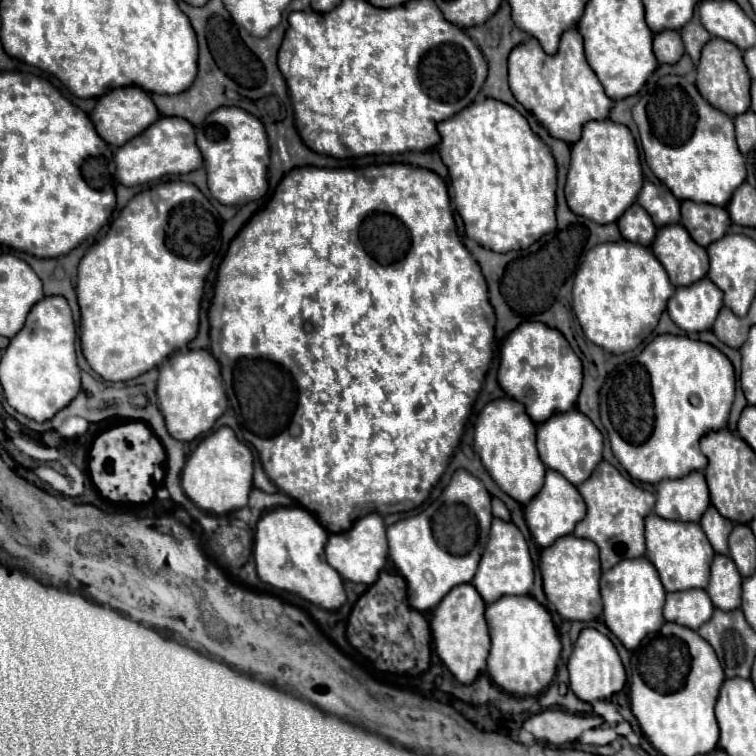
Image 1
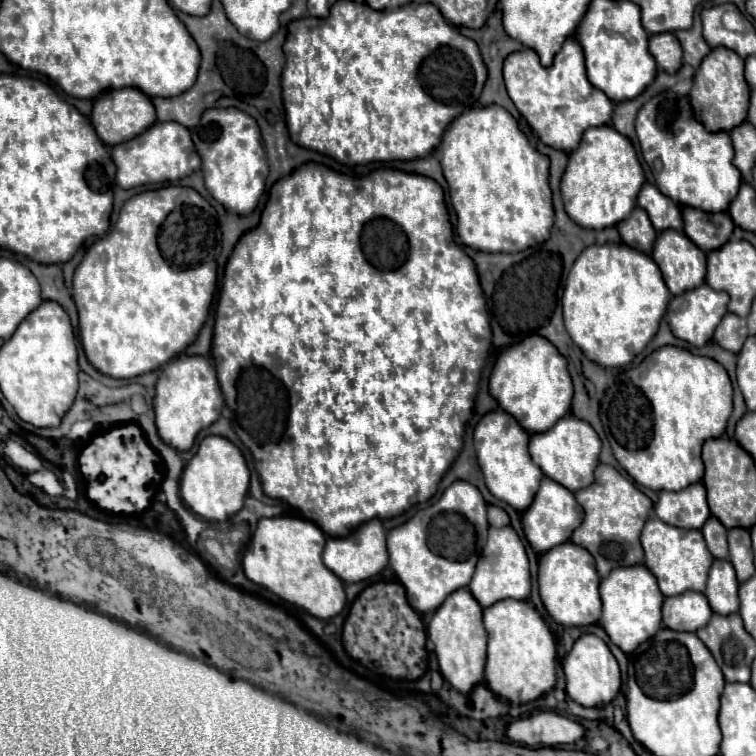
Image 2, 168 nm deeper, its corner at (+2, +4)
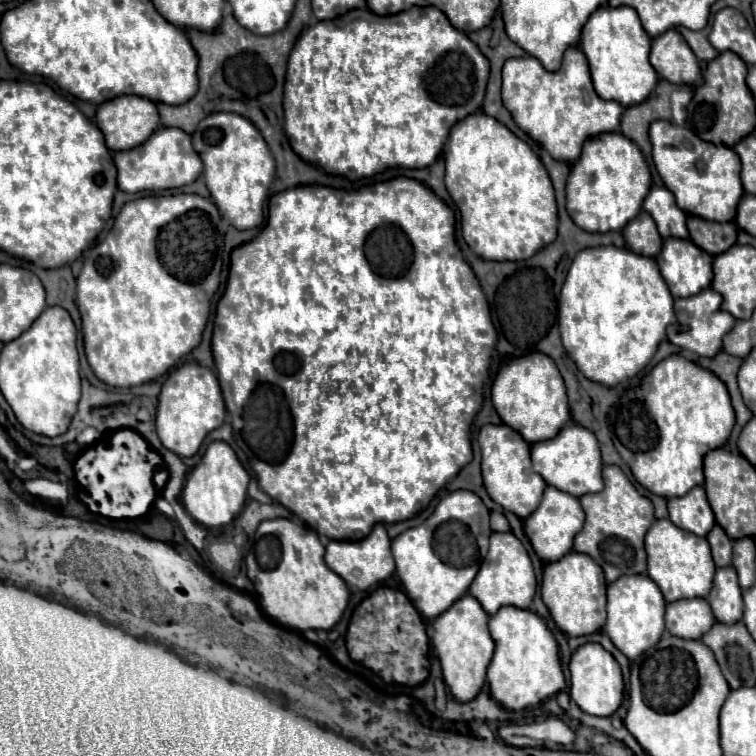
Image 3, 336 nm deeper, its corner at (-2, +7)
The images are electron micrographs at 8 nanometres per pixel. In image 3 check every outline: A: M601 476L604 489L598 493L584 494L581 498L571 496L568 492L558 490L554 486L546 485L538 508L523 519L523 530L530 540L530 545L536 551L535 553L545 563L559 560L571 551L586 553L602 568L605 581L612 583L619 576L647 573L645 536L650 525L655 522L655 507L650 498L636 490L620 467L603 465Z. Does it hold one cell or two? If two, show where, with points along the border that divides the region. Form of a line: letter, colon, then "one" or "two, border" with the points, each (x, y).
A: two, border (579, 498), (578, 500), (584, 513), (584, 520), (581, 529), (573, 538), (573, 550)

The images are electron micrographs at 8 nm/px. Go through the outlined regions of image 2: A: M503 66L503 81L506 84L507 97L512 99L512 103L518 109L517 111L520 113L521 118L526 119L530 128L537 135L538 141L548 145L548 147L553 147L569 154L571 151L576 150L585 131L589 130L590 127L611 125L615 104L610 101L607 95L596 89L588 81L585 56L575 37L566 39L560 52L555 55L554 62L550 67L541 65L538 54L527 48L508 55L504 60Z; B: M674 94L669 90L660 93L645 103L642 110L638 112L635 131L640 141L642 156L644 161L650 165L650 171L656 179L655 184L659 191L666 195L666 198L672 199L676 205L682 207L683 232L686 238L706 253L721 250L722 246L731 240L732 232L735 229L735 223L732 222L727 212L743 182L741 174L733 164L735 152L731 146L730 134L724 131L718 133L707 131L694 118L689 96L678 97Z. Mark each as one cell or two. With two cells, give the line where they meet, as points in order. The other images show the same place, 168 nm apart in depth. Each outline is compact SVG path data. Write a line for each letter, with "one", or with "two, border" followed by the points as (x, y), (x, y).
A: one
B: two, border (682, 207), (693, 206), (709, 212), (726, 212)

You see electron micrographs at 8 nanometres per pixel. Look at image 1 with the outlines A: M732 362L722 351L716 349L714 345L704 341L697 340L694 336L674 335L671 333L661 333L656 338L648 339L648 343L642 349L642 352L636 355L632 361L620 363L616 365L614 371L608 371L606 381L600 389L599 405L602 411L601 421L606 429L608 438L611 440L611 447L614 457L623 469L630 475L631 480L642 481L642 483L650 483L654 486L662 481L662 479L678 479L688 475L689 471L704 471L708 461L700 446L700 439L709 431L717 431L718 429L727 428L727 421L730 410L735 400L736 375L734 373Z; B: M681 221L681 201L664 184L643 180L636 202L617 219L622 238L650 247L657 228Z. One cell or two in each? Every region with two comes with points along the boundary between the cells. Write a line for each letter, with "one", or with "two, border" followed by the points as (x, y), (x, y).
A: one
B: two, border (636, 202), (650, 216), (657, 227)

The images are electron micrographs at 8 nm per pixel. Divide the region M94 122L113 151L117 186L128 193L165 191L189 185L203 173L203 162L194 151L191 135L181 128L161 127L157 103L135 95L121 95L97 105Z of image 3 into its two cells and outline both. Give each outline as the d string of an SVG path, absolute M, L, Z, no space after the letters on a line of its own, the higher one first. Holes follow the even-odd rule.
M121 95L112 100L106 100L97 105L95 116L94 122L102 131L106 146L110 151L125 151L135 148L139 144L143 144L143 141L147 140L158 127L161 127L157 103L142 96Z
M158 127L143 144L125 151L113 151L113 159L117 168L117 186L128 193L183 187L203 173L203 162L194 151L191 135L175 127Z

